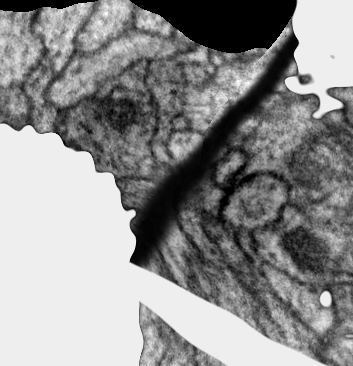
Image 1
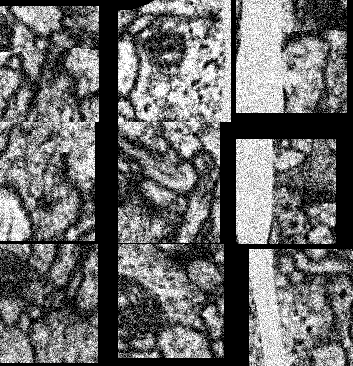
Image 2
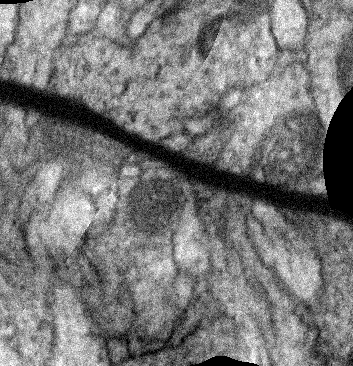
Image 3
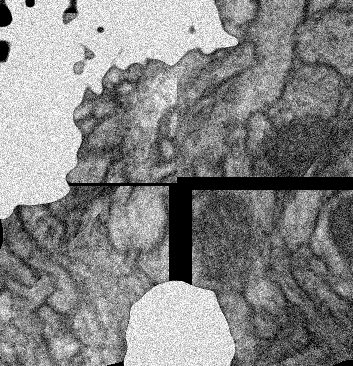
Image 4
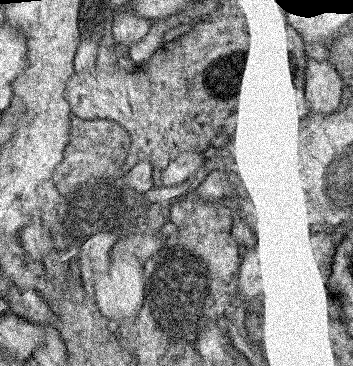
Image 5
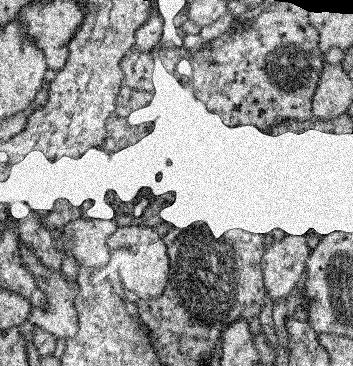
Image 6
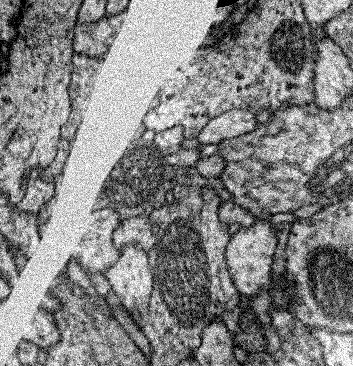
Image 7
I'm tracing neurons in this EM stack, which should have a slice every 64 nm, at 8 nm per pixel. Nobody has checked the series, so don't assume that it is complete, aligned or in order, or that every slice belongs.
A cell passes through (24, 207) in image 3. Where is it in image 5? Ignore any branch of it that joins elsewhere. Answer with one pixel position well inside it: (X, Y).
(88, 281)

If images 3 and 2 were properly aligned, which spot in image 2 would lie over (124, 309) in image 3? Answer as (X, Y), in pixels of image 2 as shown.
(318, 102)

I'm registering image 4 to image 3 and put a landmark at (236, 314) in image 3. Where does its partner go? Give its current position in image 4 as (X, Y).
(324, 342)

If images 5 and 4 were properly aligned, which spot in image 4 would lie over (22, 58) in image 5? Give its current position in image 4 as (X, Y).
(251, 2)

